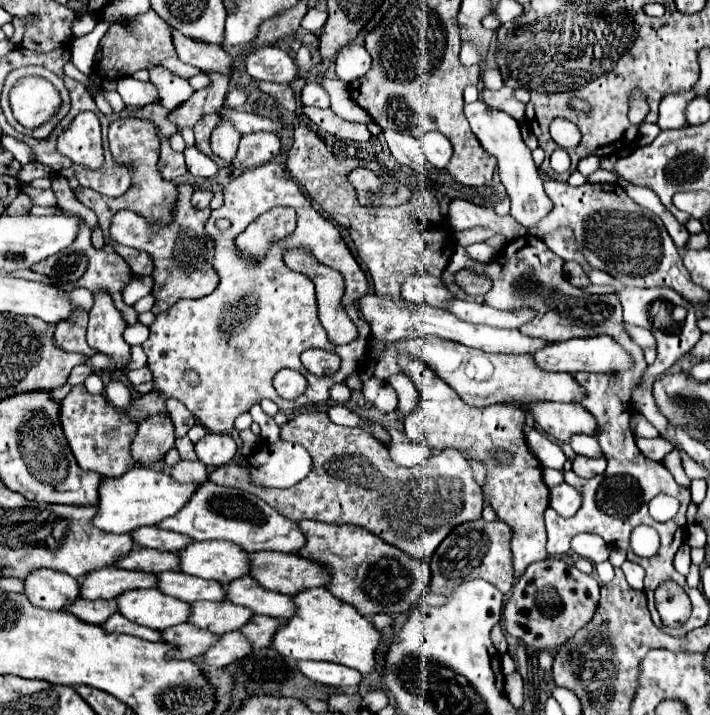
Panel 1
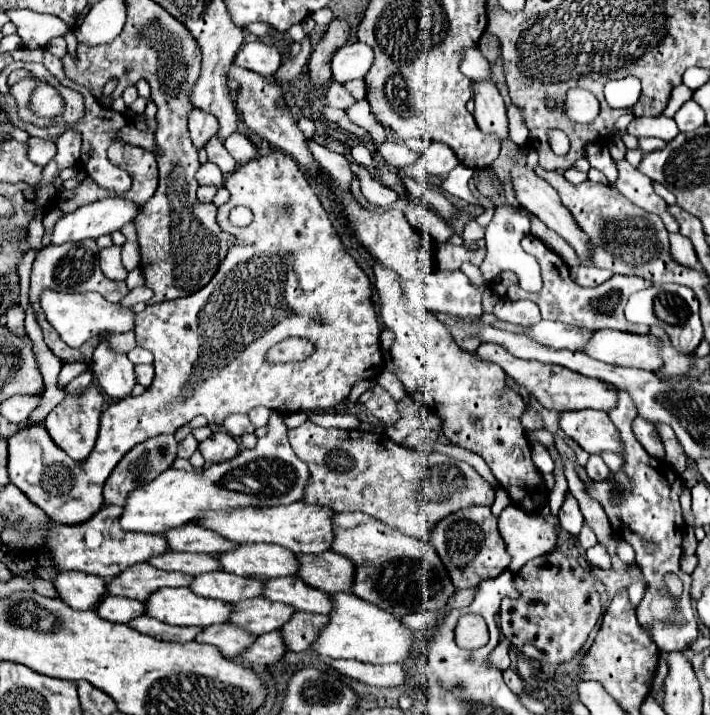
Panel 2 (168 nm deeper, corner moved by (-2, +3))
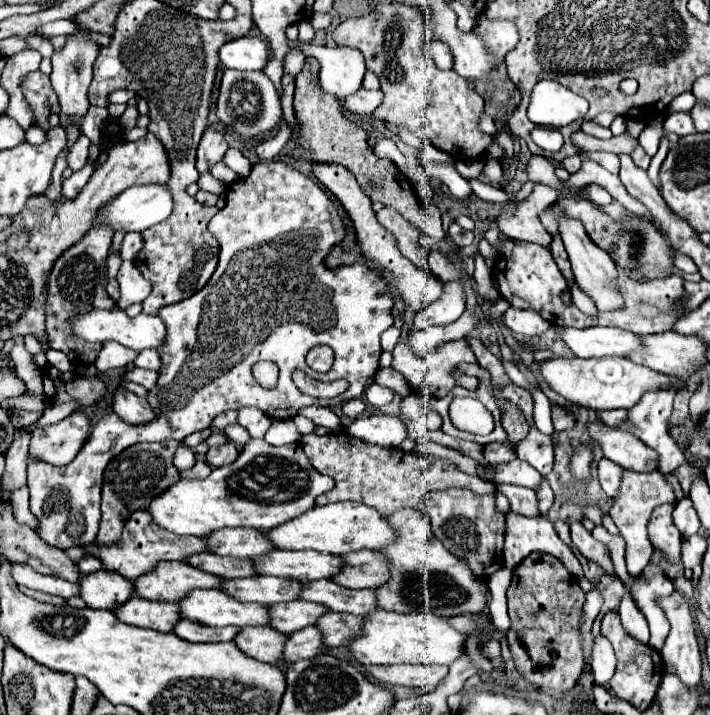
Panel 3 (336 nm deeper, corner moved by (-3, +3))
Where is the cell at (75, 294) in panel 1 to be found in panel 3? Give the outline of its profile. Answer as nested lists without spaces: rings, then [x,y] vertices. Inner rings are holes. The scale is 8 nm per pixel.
[[[122,261],[122,267],[118,271],[118,283],[120,283],[120,301],[118,307],[126,309],[132,303],[142,303],[150,295],[150,283],[140,275],[138,267],[132,261]]]

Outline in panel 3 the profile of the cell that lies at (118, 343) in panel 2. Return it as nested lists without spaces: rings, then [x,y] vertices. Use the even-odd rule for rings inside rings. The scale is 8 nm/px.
[[[104,343],[98,359],[94,361],[94,367],[98,369],[98,373],[106,373],[106,371],[112,371],[112,369],[122,369],[126,367],[128,363],[132,363],[136,359],[138,353],[134,353],[132,349],[126,349],[118,343]]]

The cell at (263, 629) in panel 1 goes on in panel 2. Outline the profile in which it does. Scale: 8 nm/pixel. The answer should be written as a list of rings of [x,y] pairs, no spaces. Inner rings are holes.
[[[293,613],[291,619],[281,627],[287,649],[305,651],[309,647],[309,641],[313,641],[313,637],[317,637],[317,629],[321,629],[321,621],[325,621],[325,615]]]

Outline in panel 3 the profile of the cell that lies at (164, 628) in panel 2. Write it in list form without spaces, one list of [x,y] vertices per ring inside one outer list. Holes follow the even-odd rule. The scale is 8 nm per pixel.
[[[182,619],[174,627],[174,633],[186,641],[192,641],[192,643],[214,643],[214,641],[234,641],[236,635],[240,633],[240,629],[238,627],[214,629],[208,625],[200,625],[200,623]]]

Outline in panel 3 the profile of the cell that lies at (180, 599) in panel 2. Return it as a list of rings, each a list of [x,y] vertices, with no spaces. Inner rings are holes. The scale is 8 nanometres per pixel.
[[[196,589],[190,597],[184,597],[180,603],[182,619],[202,621],[202,625],[214,627],[252,627],[252,625],[268,625],[268,605],[258,603],[242,603],[230,597],[224,591],[208,591]]]

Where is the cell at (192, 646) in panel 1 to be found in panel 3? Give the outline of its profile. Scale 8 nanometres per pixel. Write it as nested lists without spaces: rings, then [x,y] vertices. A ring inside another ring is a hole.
[[[254,627],[242,629],[234,641],[244,653],[248,653],[248,657],[254,657],[262,663],[278,663],[282,661],[282,651],[288,635],[270,627]]]

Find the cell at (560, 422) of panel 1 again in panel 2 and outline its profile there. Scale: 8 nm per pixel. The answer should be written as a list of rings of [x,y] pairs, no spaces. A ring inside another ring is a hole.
[[[563,411],[559,427],[587,453],[601,453],[607,449],[621,455],[621,439],[605,411]]]

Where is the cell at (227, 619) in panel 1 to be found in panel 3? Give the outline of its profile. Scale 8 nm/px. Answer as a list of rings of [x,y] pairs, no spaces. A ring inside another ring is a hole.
[[[302,599],[286,603],[286,605],[272,605],[270,627],[278,629],[280,633],[294,633],[308,625],[314,625],[318,617],[326,615],[326,611],[328,609],[324,605],[316,605],[316,603],[302,601]]]

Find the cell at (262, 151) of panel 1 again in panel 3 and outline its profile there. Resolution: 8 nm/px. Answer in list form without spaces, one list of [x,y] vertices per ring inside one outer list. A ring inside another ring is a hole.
[[[228,149],[224,155],[224,163],[232,171],[236,171],[240,177],[246,177],[246,173],[250,173],[250,169],[252,169],[252,163],[238,149]]]

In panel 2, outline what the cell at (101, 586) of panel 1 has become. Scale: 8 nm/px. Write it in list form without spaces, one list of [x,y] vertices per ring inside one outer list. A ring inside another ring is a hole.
[[[137,563],[113,577],[111,583],[107,583],[107,593],[145,601],[149,593],[161,587],[187,587],[189,581],[193,581],[191,575],[167,573],[151,567],[149,563]]]

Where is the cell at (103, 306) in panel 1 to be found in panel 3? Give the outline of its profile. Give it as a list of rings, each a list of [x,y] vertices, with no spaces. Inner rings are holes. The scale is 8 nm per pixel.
[[[120,387],[112,391],[112,403],[114,403],[114,413],[128,425],[146,425],[156,419],[156,413],[146,399],[122,391]]]

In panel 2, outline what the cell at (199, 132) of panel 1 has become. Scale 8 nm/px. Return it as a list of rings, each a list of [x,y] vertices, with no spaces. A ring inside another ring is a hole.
[[[211,137],[211,139],[207,141],[205,149],[207,149],[207,159],[209,159],[211,163],[215,163],[215,165],[223,171],[223,175],[229,175],[229,173],[235,169],[237,163],[231,159],[231,155],[227,153],[227,149],[223,147],[223,143],[221,143],[217,137]]]

